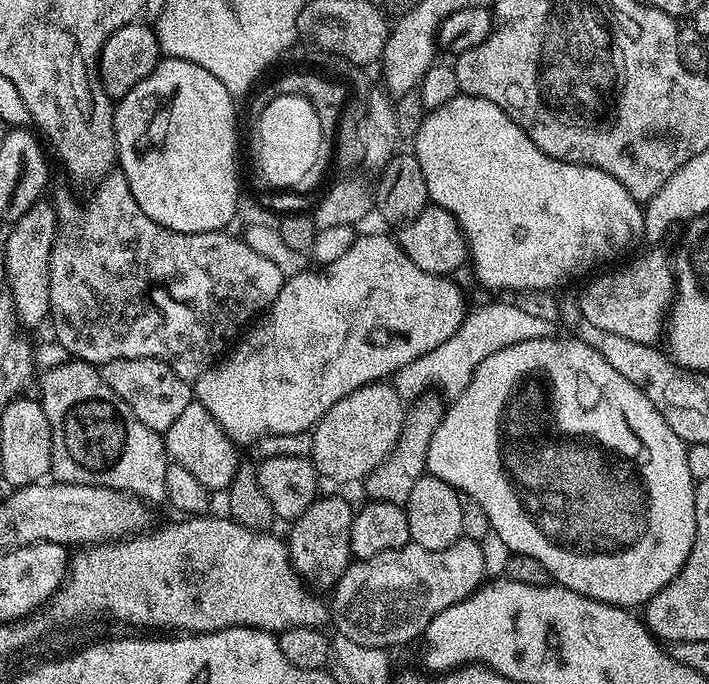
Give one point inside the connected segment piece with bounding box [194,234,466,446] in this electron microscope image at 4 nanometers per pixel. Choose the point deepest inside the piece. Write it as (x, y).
(356, 321)

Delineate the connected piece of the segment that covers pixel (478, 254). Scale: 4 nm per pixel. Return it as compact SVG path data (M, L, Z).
M461 94L450 102L431 109L425 116L421 128L416 132L414 144L416 144L414 155L418 158L418 166L422 166L422 174L426 178L429 201L442 206L442 210L446 210L458 222L464 240L468 243L470 268L472 264L484 288L497 288L500 292L544 292L547 288L556 288L559 284L566 283L567 280L576 280L584 275L587 277L589 275L587 272L591 268L614 259L619 252L626 251L635 242L636 236L638 240L644 235L644 209L641 201L635 200L626 190L626 186L618 182L618 178L606 174L601 168L591 168L585 164L571 164L550 158L545 152L538 150L534 142L530 142L528 135L502 109L494 106L494 102L490 102L484 96Z

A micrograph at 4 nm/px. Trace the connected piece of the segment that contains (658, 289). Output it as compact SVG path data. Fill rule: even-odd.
M648 252L597 280L589 279L584 293L579 293L580 312L586 318L586 322L594 322L598 330L610 330L610 334L622 334L622 338L630 338L630 342L642 342L643 344L656 344L661 339L666 328L666 317L672 306L674 295L674 272L670 267L670 256L664 252Z

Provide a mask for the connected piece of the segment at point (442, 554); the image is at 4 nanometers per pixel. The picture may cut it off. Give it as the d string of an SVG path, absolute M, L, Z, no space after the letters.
M467 538L458 539L454 541L448 549L440 550L423 549L422 546L410 542L405 548L390 550L389 552L383 552L382 554L374 554L374 558L356 560L349 564L346 574L342 574L342 578L336 583L335 588L331 589L330 592L330 620L333 625L336 623L335 631L345 635L347 639L351 640L351 642L360 643L362 646L366 647L384 648L387 650L394 649L393 647L395 644L408 644L412 639L415 641L417 638L423 637L424 630L428 623L430 623L442 610L446 610L446 606L462 602L470 593L475 592L481 584L485 583L484 552L480 548L483 547L481 547L477 541L469 540Z

